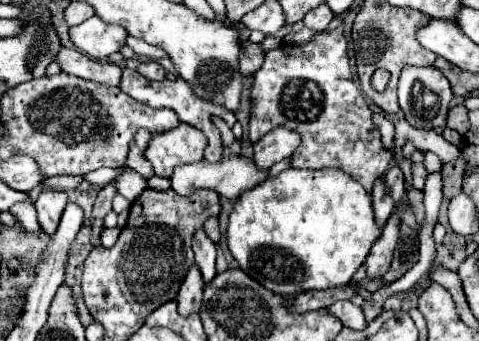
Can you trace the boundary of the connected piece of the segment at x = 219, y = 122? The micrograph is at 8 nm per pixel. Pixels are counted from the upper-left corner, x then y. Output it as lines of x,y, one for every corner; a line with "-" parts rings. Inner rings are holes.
213,117
213,123
217,125
217,129
219,129
219,133
221,133
221,139
223,139
223,145
229,145
229,143
233,143
233,139
235,139
235,135
233,135
233,131
231,131
231,127
221,119
221,117

